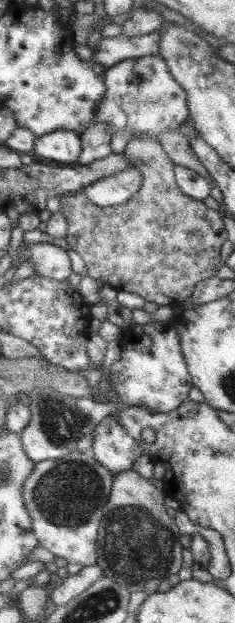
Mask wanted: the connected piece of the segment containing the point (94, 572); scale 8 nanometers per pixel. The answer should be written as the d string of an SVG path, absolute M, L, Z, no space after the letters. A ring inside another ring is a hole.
M97 564L86 566L78 573L70 575L62 585L53 590L51 600L53 600L54 606L65 605L80 598L84 592L103 578L103 574L105 574L105 569Z

